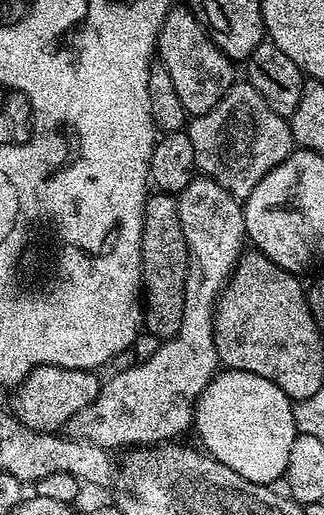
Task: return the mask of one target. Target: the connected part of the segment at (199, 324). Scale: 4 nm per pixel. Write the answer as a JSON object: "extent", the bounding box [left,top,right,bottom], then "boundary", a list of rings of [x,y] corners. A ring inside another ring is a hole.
{"extent":[64,177,247,449],"boundary":[[[195,177],[183,191],[179,191],[176,196],[176,210],[178,213],[178,220],[182,226],[186,247],[190,250],[190,266],[186,268],[186,284],[184,285],[184,297],[182,298],[182,320],[180,321],[180,329],[171,339],[162,341],[156,349],[156,353],[152,354],[152,358],[143,363],[135,362],[134,367],[126,367],[123,371],[118,371],[110,380],[103,382],[98,388],[98,396],[82,409],[80,413],[76,413],[76,417],[72,417],[67,421],[64,431],[71,439],[80,439],[85,443],[91,443],[103,449],[111,449],[110,447],[128,447],[132,443],[162,443],[167,441],[174,441],[177,435],[182,435],[186,430],[190,431],[194,426],[194,409],[195,403],[199,395],[204,393],[205,387],[213,381],[214,376],[220,371],[220,364],[218,362],[218,354],[216,353],[216,341],[214,340],[214,313],[219,295],[222,294],[222,289],[226,285],[227,279],[230,278],[231,271],[234,270],[235,264],[238,263],[239,255],[243,254],[244,246],[247,242],[246,237],[246,222],[242,216],[244,210],[243,204],[234,196],[229,195],[227,191],[220,186],[215,179],[208,179],[205,177]]]}

